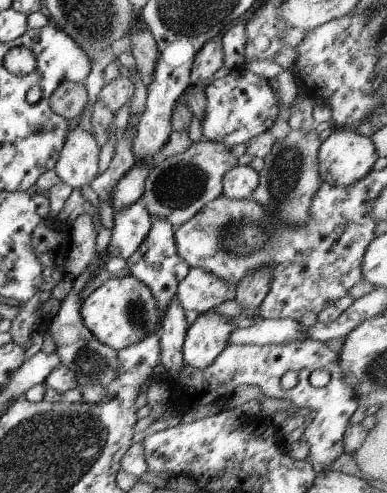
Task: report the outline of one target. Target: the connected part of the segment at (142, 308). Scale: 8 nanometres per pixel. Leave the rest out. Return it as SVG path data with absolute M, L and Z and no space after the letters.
M131 275L120 278L113 276L103 281L101 286L82 300L79 312L83 326L101 344L116 351L138 343L149 335L156 328L160 318L151 291Z

